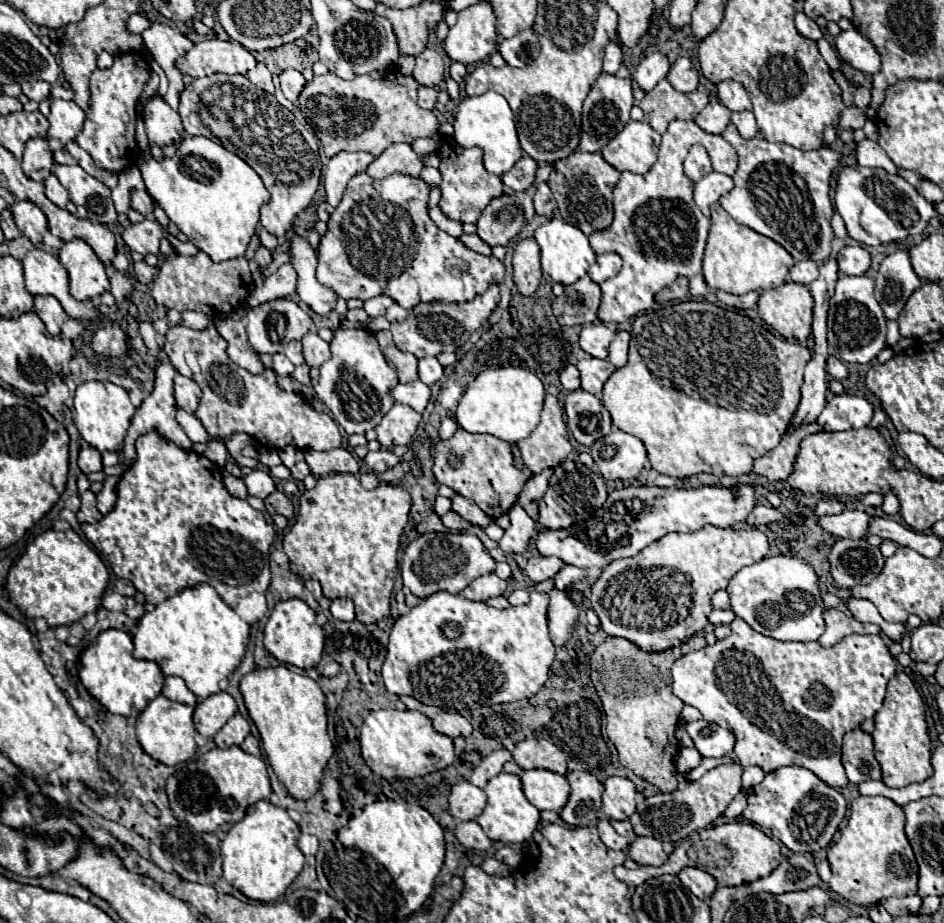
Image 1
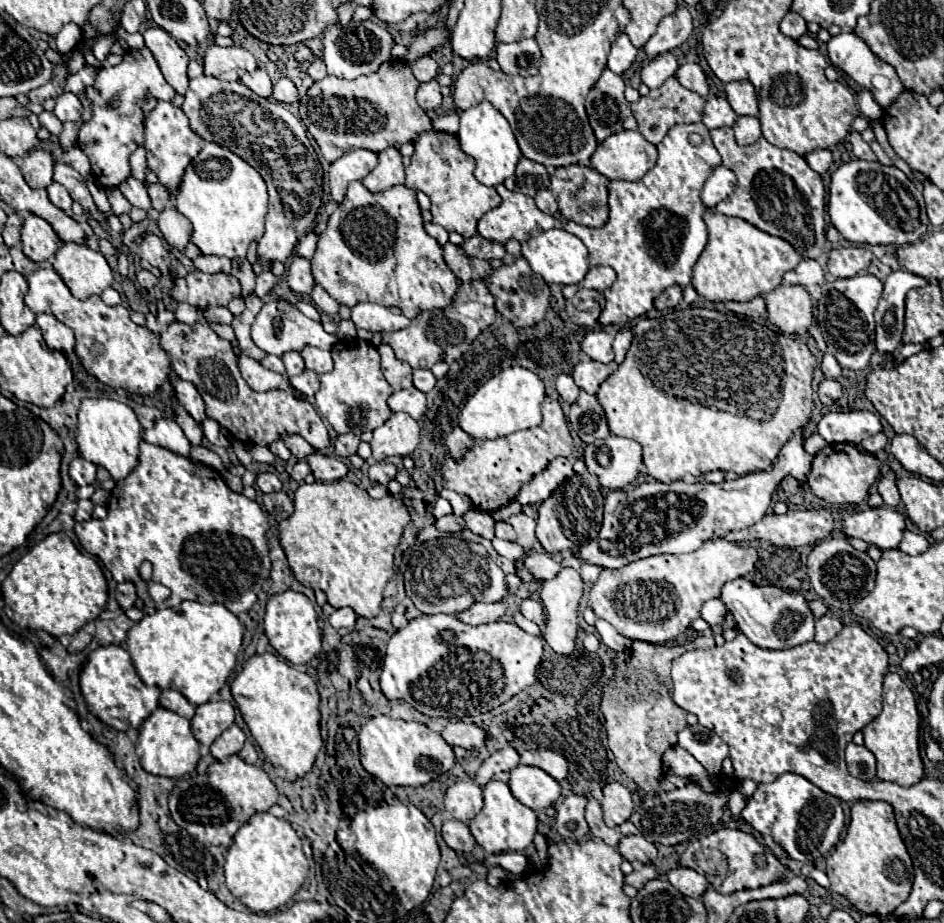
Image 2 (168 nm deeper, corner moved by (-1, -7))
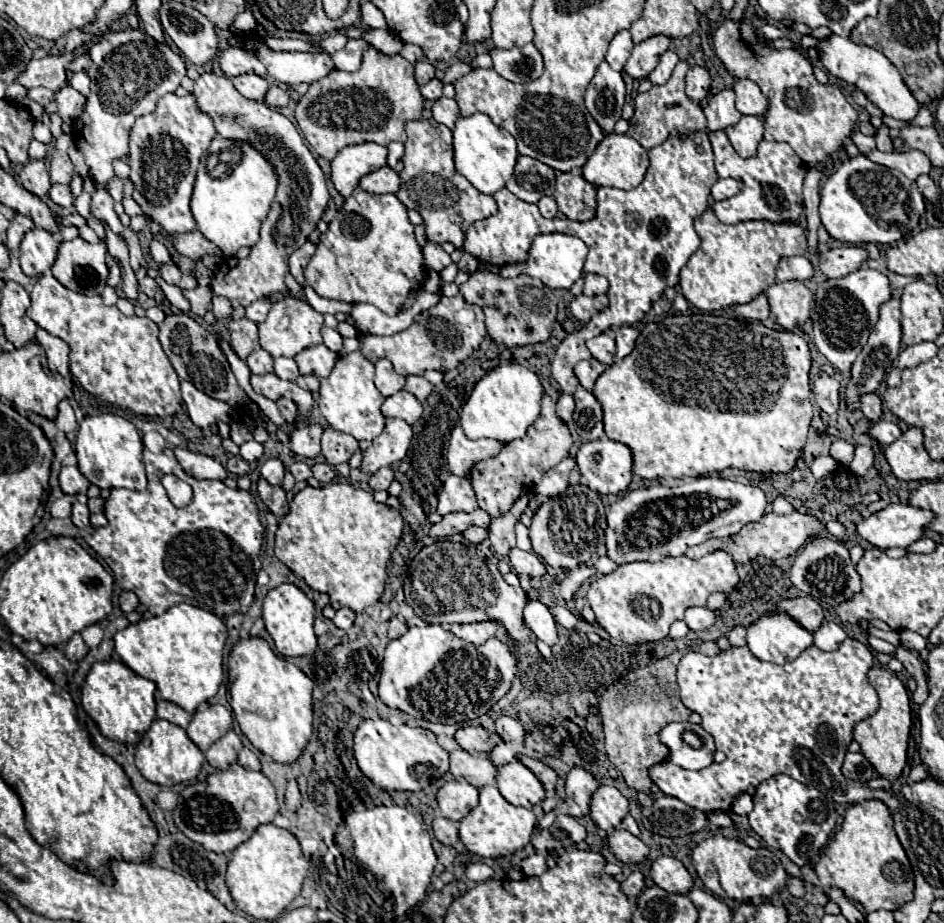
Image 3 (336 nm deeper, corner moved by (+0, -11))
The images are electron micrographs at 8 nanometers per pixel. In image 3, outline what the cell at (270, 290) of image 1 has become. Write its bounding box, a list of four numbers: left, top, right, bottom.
[290,242,316,288]

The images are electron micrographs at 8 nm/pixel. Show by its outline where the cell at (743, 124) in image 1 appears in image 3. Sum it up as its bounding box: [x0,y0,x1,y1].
[726,116,764,158]

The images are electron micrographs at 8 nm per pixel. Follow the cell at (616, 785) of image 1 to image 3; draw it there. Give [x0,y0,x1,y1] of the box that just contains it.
[590,786,628,832]

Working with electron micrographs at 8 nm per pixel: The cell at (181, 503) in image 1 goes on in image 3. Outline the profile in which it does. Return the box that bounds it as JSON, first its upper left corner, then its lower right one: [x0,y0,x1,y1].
[84,448,264,616]

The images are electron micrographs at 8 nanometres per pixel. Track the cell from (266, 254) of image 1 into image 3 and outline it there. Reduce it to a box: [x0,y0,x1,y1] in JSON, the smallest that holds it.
[246,298,272,324]

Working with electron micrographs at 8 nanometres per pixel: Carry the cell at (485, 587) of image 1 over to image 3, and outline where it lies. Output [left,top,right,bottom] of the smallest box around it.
[450,620,498,646]

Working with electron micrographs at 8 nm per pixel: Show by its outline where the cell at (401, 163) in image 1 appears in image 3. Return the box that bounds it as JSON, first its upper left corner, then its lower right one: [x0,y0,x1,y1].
[360,166,400,194]

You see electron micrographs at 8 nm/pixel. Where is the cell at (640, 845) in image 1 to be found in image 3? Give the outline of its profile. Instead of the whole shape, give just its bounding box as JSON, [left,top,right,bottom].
[608,830,650,864]

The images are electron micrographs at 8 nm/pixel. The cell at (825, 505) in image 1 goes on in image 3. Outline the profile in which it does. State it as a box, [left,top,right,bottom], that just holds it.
[686,512,822,564]

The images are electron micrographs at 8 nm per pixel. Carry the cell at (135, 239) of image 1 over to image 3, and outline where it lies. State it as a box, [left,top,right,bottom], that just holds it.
[160,264,182,286]

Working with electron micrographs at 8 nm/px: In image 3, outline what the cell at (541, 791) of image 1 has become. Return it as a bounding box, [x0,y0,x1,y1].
[498,762,546,808]

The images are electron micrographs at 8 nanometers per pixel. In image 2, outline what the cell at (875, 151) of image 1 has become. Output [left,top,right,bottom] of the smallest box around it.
[849,132,877,160]

